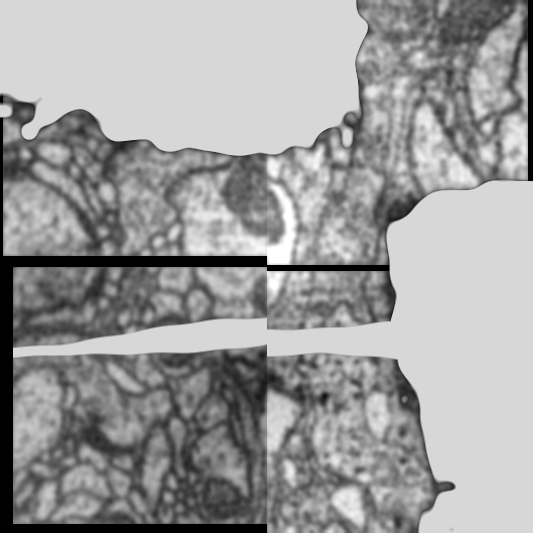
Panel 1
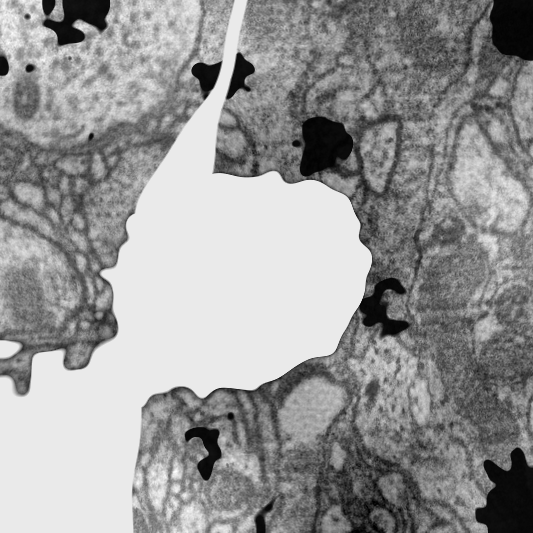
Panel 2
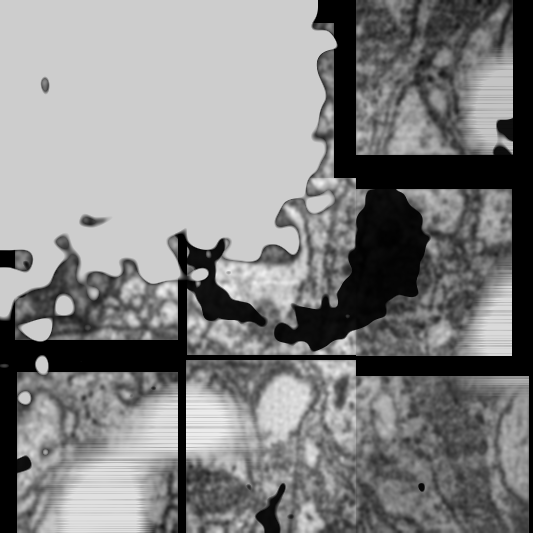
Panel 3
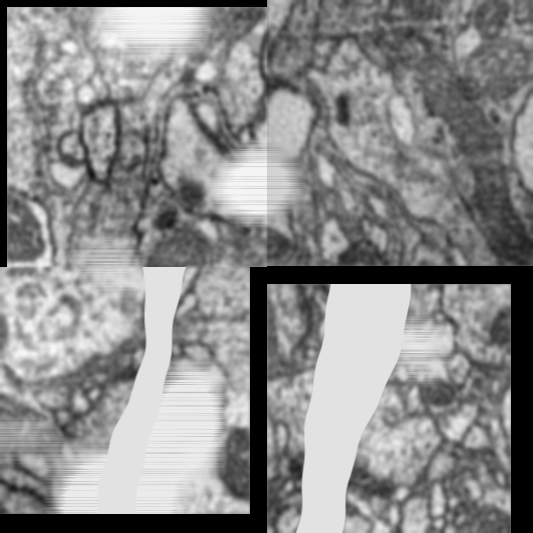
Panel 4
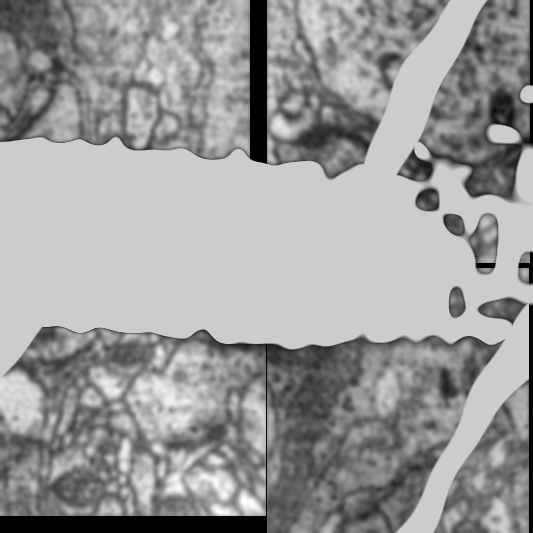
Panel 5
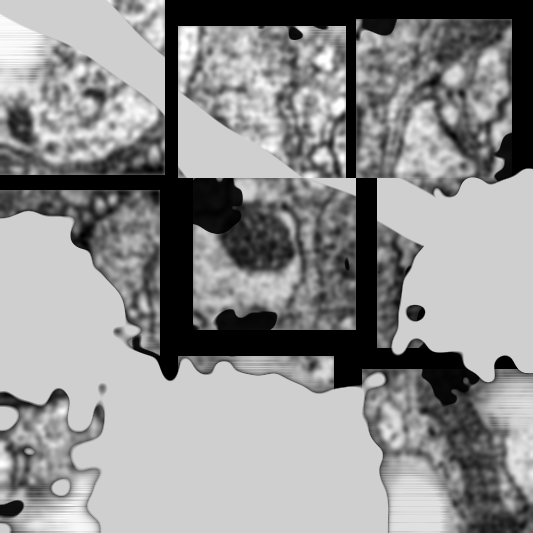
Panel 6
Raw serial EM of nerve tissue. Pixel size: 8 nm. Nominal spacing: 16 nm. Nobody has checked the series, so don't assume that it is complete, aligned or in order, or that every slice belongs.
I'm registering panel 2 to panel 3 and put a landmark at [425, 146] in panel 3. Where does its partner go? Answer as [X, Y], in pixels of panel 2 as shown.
[490, 177]

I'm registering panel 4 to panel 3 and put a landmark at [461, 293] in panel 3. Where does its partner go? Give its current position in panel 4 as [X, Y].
[489, 3]

